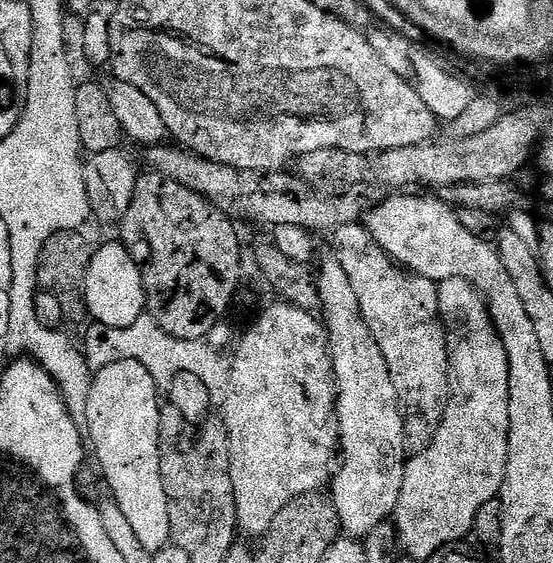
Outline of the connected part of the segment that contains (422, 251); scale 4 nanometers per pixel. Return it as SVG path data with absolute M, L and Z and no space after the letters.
M393 193L390 199L382 201L378 207L373 207L363 219L363 226L369 231L370 237L401 267L415 275L440 281L443 278L455 278L464 269L470 268L476 262L490 258L489 247L480 243L463 224L457 220L458 212L447 205L444 198L436 199L433 193Z

